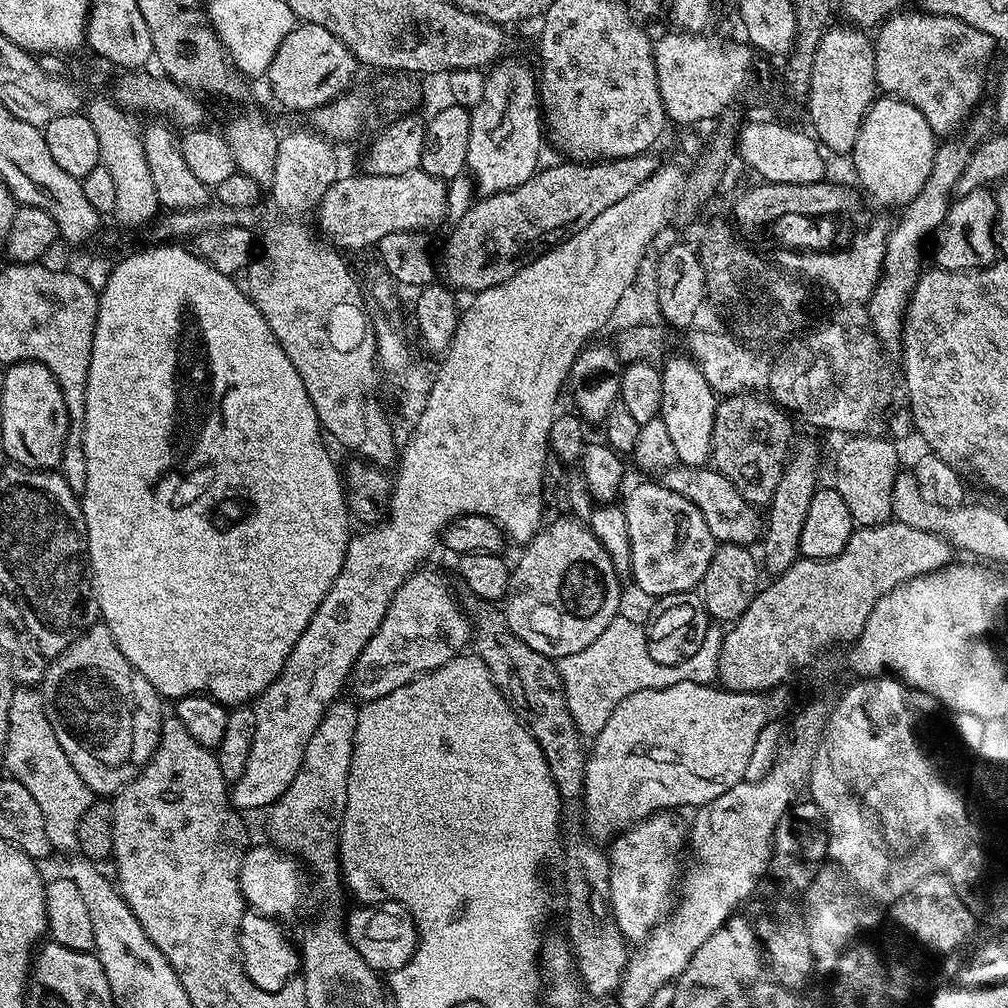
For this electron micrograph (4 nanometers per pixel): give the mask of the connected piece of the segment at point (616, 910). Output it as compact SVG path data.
M665 810L640 820L619 833L607 849L612 913L625 941L645 940L649 932L669 915L673 905L674 889L682 872L679 856L686 848L686 828L672 816L675 815Z

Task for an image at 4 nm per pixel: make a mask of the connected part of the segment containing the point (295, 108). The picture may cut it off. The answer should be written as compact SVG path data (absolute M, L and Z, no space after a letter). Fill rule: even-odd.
M303 22L297 23L286 34L270 62L266 82L272 87L272 96L292 112L311 114L323 104L336 99L349 87L358 62L349 48L330 30Z

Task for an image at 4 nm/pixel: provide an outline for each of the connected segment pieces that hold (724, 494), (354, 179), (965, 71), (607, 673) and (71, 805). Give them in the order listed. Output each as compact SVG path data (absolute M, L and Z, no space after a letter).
M677 463L662 473L662 483L665 488L674 490L674 494L682 494L690 498L698 510L702 510L702 518L706 518L706 526L710 526L710 534L721 544L743 544L752 546L762 536L762 512L757 505L752 504L724 477L711 466L699 468Z
M419 170L401 176L361 176L341 175L326 190L322 202L316 205L314 217L316 216L315 227L319 235L323 237L329 245L337 249L344 248L368 248L379 245L386 234L394 234L398 230L407 232L422 232L432 230L435 224L444 224L447 217L447 194L448 184L443 180L434 178L430 174Z
M900 10L879 25L876 45L876 87L885 96L906 102L926 118L937 137L948 138L964 124L984 92L984 75L998 48L982 30L949 16Z
M616 615L606 626L606 630L586 646L585 650L567 655L556 662L568 709L575 719L576 728L586 738L594 738L600 733L618 702L630 694L640 690L665 689L684 681L699 685L712 684L719 675L718 658L721 656L721 643L725 633L721 625L708 626L706 638L697 653L674 666L665 666L650 656L645 627L624 615Z
M32 686L17 687L10 701L10 730L6 738L6 750L2 760L8 767L7 775L30 790L30 795L38 802L45 819L45 832L57 853L77 851L78 822L82 814L92 805L94 794L82 782L78 770L70 766L66 750L54 738L54 726L46 718L44 698Z

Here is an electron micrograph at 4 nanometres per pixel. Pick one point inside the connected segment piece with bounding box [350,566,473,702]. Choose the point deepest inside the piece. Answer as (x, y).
(424, 628)

